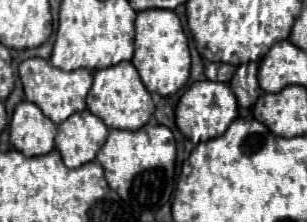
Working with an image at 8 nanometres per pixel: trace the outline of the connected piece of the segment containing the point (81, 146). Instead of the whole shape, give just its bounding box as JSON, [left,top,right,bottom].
[55,110,109,168]

